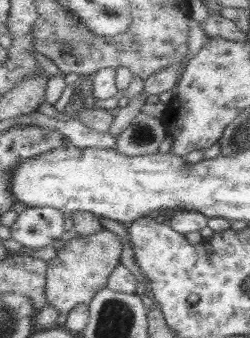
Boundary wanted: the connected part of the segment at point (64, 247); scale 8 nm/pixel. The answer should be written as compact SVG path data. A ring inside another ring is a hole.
M105 228L57 244L55 258L46 261L44 275L46 305L53 306L59 314L65 314L77 304L89 304L94 293L106 287L111 269L120 264L119 255L121 255L119 237Z

